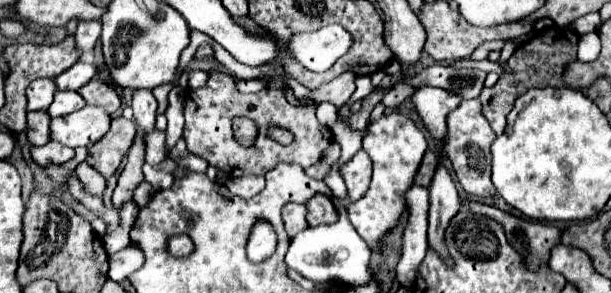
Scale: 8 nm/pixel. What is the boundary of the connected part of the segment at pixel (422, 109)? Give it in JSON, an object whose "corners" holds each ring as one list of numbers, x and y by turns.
{"corners":[[414,87,412,103,416,105,416,111,432,135,432,141,436,145,436,153,440,157,446,157,444,143,446,143,446,117,460,105,460,97,454,97,452,93,446,93,444,89,434,87]]}

